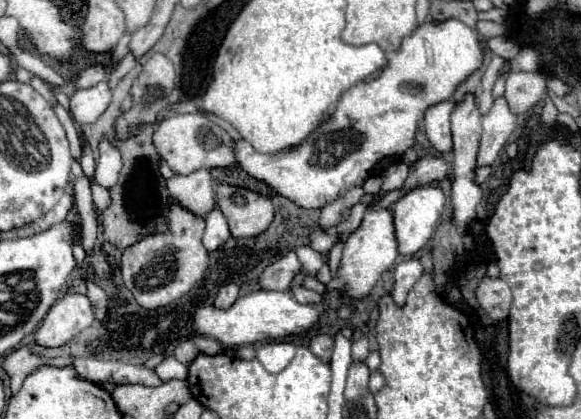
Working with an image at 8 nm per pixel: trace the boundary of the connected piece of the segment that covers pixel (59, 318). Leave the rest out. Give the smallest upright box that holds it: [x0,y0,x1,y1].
[35,295,95,347]

